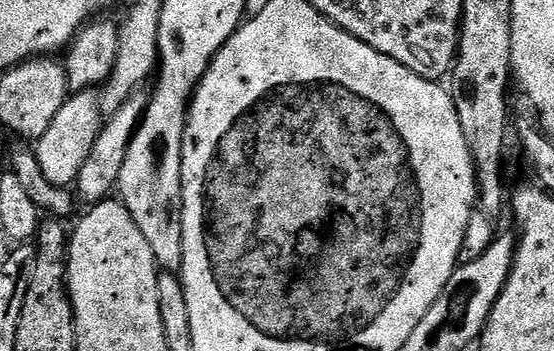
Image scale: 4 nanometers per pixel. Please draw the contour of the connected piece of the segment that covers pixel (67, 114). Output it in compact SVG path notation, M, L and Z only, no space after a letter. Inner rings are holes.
M86 89L69 97L51 127L47 129L47 133L43 133L41 139L36 140L35 154L39 169L43 169L43 177L47 177L53 187L72 188L92 155L92 147L103 128L101 107L93 93L92 90Z

